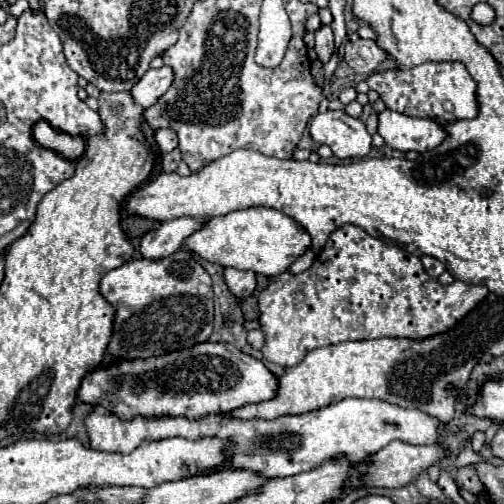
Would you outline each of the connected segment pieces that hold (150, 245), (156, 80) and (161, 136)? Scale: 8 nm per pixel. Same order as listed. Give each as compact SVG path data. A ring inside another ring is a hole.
M176 218L162 222L160 228L150 230L140 240L140 254L148 260L160 260L174 252L178 252L184 244L184 240L196 232L202 224L194 218Z
M162 66L158 70L148 70L130 90L132 98L136 104L140 104L142 108L152 106L172 84L172 70L168 70L168 66Z
M168 128L158 130L158 132L154 134L154 140L156 140L156 144L158 144L158 148L160 148L162 154L168 154L168 152L172 152L172 150L178 146L176 132L174 132L174 130L168 130Z

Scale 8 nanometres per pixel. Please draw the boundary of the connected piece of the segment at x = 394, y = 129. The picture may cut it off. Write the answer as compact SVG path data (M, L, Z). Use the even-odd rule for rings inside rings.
M388 108L378 114L378 134L390 148L402 152L432 150L444 140L440 122L406 116Z

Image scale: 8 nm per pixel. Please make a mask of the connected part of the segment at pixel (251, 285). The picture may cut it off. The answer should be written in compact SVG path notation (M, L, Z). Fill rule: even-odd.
M224 268L224 282L236 300L250 296L256 288L256 274L242 272L236 268Z

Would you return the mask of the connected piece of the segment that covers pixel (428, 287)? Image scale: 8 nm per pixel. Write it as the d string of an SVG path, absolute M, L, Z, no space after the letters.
M344 224L334 230L316 256L314 264L300 272L282 272L278 276L268 278L268 286L258 296L260 308L260 330L264 332L262 356L268 362L280 364L284 368L292 368L304 360L308 350L316 350L320 346L338 344L344 340L368 340L368 338L426 338L444 330L450 330L468 310L476 308L480 300L484 300L488 288L484 284L466 284L454 280L448 286L442 286L436 278L430 278L418 256L404 252L400 246L386 244L380 238L368 236L364 230L352 224Z

